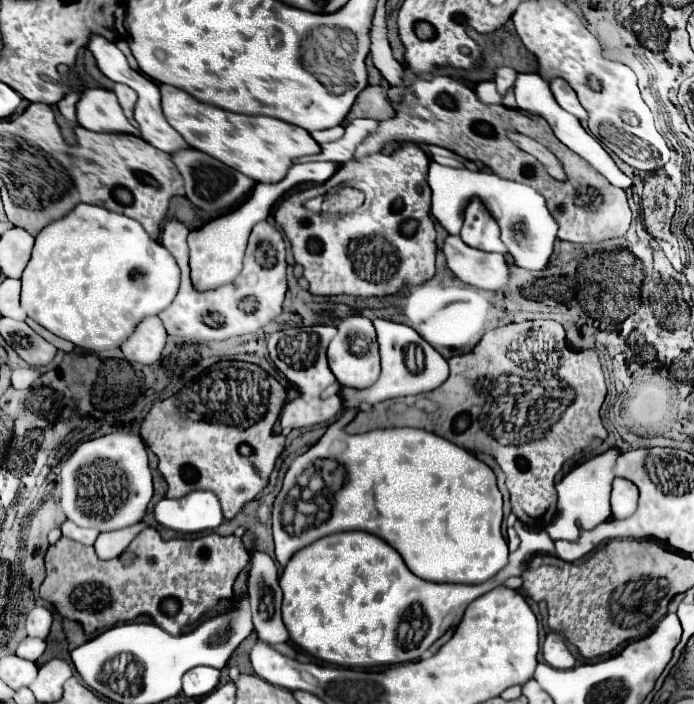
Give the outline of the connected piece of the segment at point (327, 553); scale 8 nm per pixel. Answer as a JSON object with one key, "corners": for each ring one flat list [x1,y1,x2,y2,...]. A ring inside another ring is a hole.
{"corners":[[522,521,514,523,514,529,520,537,520,547,510,553,508,565,498,571,492,579,480,585,452,585,452,583,430,583,416,577,402,561,402,557,386,545,376,535,366,531,346,531,334,533,328,537,318,539,314,545,300,549,284,567,280,575,280,585,284,591,282,601,282,619,286,629,290,631,290,641,310,653,312,657,338,665,338,667,380,667,380,665,396,665,418,661,420,655,442,635,442,621,452,611,452,625,460,623,464,609,480,595,490,591,492,587,502,585,512,575,522,575,528,569,528,563,534,555,556,555,554,541,550,541,548,533,540,527,524,525],[404,611,406,611,406,635,400,635,404,629],[398,647,398,655,396,655]]}

